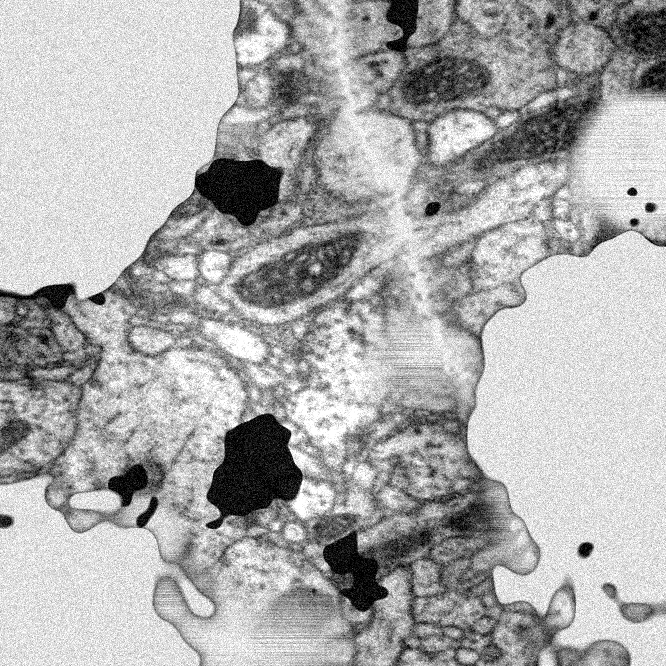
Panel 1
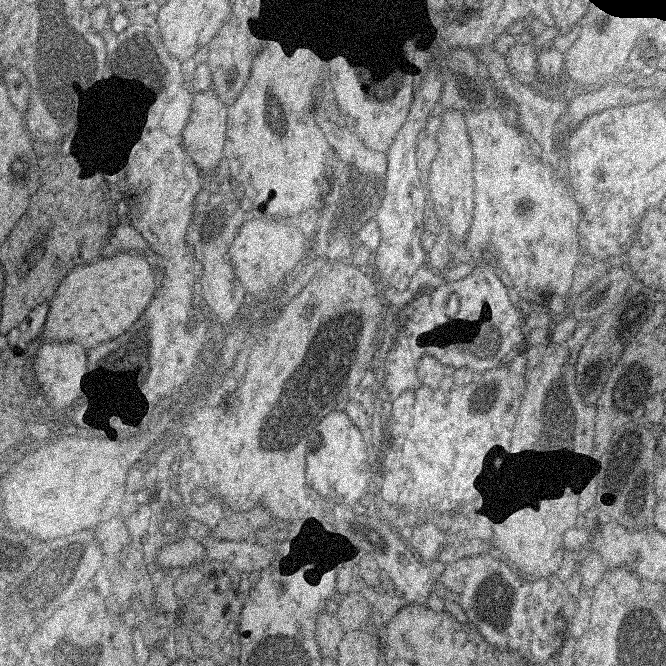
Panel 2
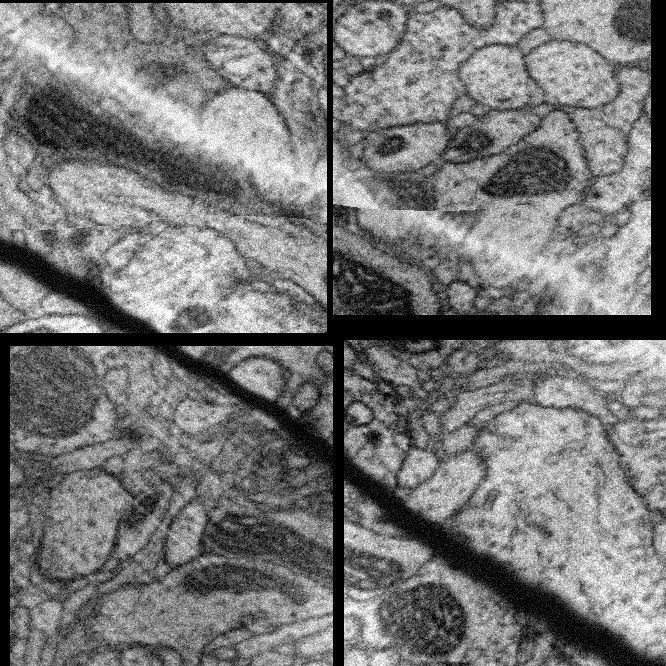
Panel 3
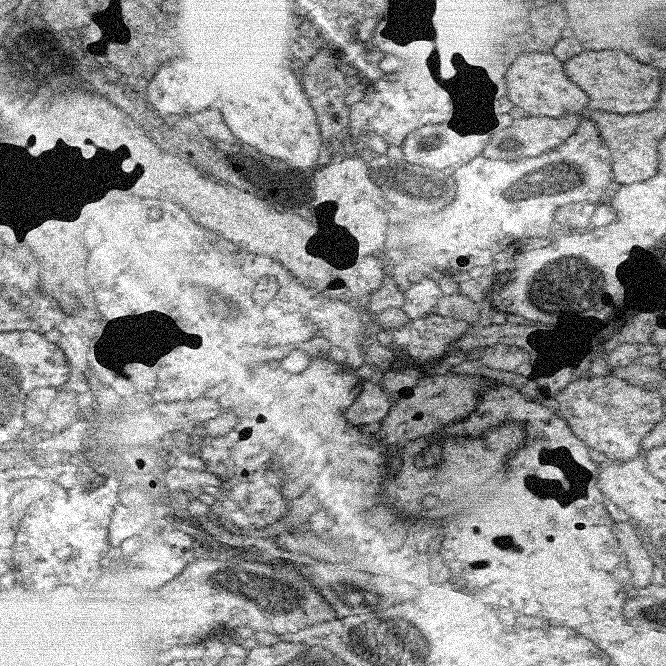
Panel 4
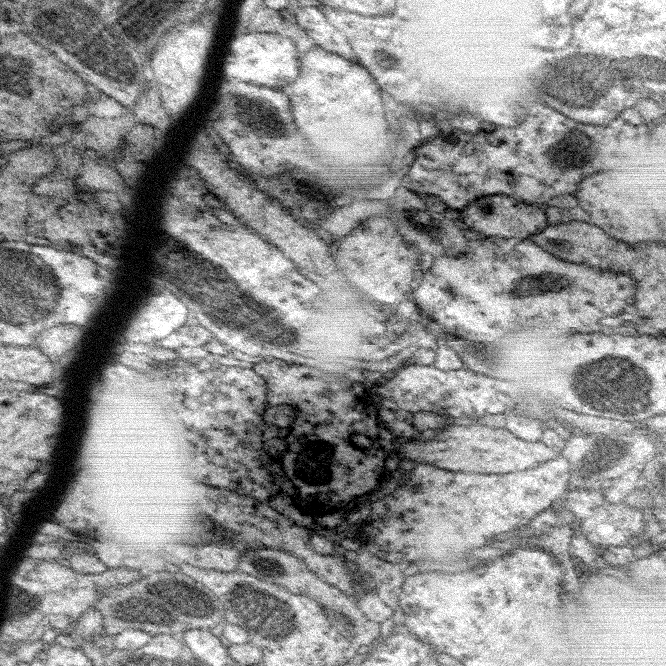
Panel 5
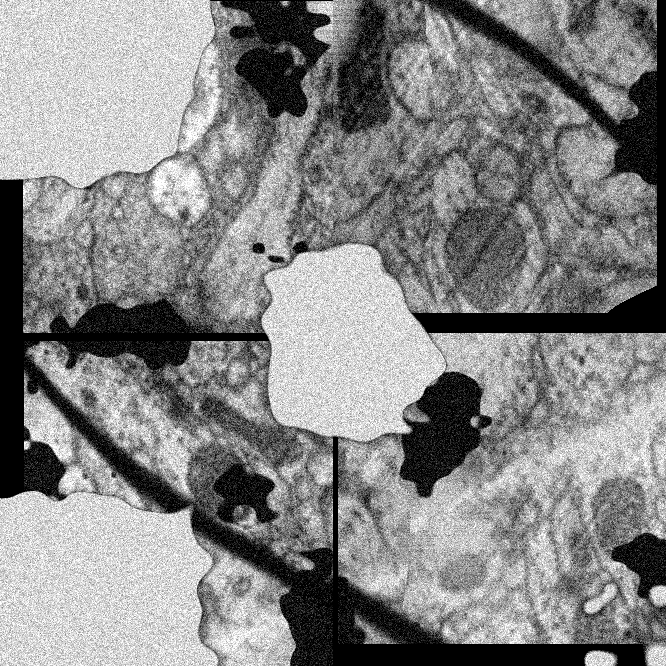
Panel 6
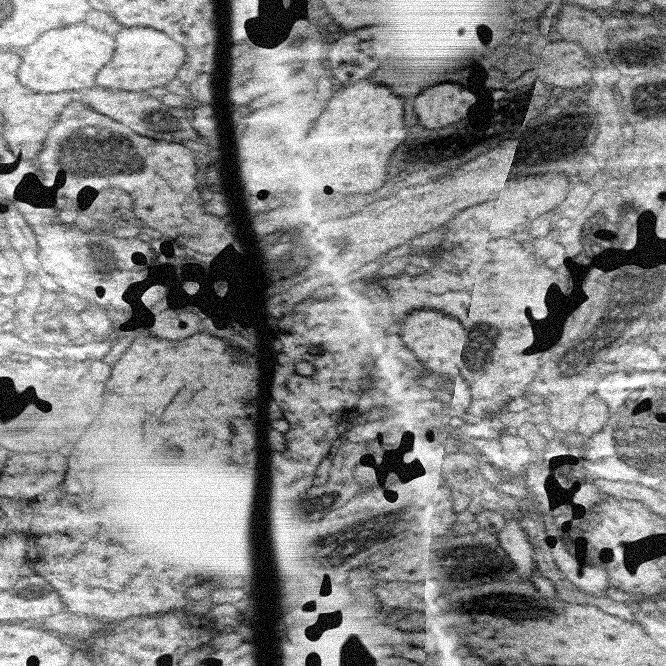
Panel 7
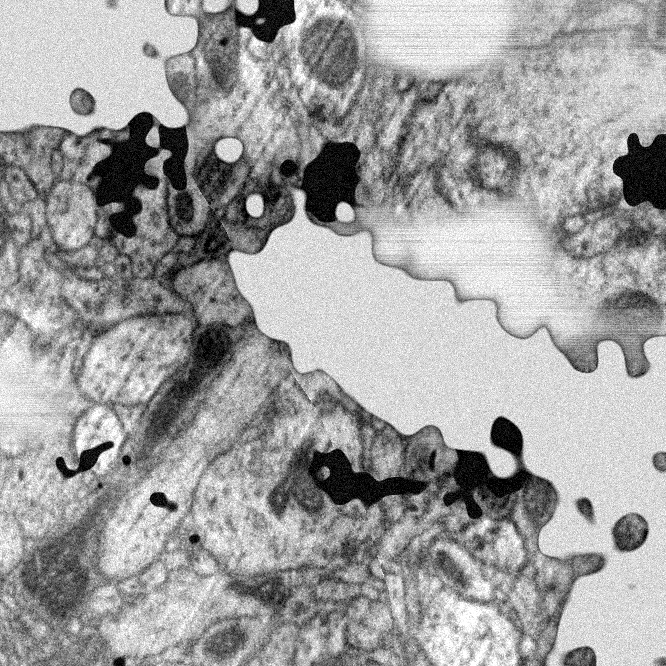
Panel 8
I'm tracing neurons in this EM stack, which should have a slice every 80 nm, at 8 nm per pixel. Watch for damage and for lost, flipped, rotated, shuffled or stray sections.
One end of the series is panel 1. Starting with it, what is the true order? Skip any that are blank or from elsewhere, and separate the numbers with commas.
1, 7, 3, 8, 4, 6, 5, 2

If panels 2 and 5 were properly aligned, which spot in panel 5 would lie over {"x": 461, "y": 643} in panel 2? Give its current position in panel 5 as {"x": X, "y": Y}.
{"x": 26, "y": 465}

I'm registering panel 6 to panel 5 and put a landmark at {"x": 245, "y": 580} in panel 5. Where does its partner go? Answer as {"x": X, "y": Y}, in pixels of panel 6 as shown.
{"x": 603, "y": 546}

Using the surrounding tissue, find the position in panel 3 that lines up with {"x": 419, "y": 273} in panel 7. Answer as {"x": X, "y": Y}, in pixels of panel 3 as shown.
{"x": 253, "y": 299}

